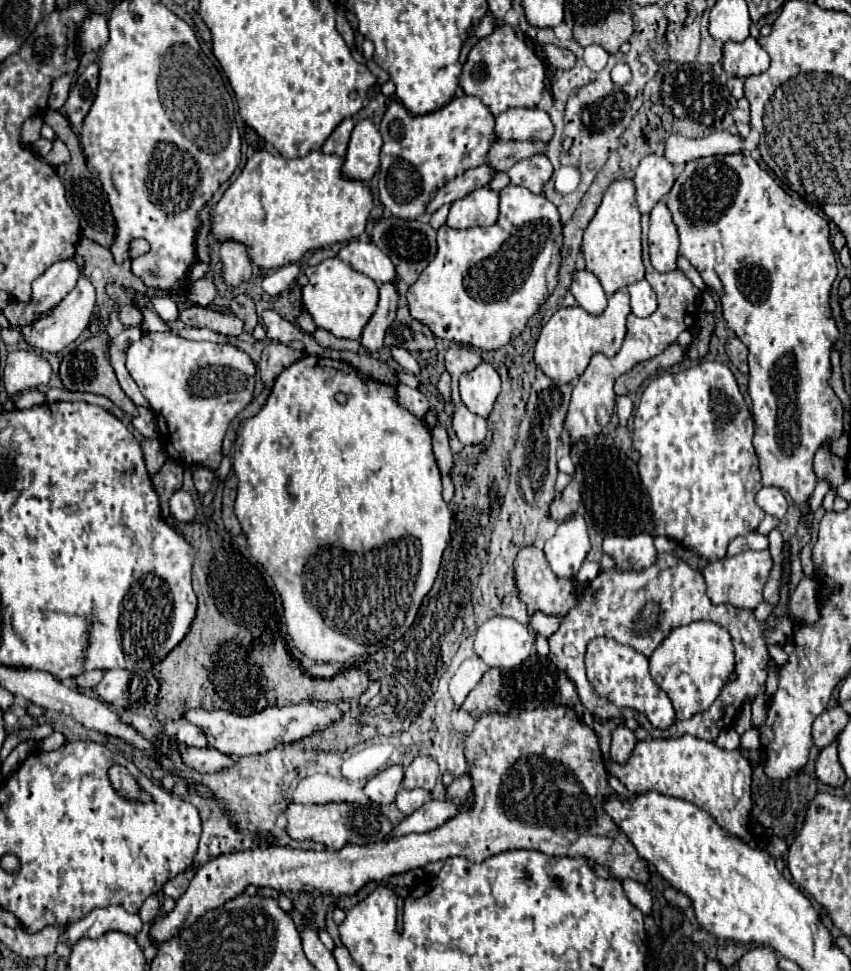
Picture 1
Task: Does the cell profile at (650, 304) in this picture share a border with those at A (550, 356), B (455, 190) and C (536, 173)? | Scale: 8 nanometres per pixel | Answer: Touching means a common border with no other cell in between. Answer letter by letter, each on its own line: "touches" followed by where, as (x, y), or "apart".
A: touches (629, 300)
B: apart
C: apart

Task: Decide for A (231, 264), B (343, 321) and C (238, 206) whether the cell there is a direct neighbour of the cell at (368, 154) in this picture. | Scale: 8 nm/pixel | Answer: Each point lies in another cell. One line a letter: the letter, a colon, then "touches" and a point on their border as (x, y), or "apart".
A: apart
B: apart
C: touches (349, 177)

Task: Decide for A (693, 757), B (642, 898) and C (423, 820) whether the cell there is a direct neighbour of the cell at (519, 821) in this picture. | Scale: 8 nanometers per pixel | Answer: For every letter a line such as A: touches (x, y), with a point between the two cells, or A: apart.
A: touches (605, 767)
B: touches (633, 880)
C: touches (428, 830)

